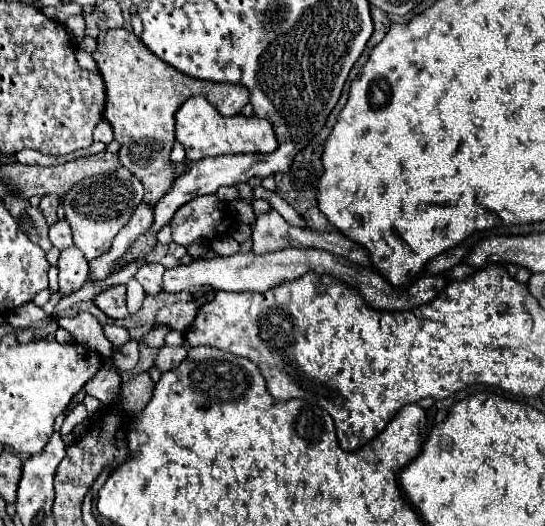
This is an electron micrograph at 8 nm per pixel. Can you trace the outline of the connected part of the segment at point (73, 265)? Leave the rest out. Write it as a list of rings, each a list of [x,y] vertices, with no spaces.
[[[68,247],[64,251],[60,251],[58,257],[58,279],[60,279],[60,295],[70,295],[76,289],[80,289],[84,285],[84,281],[88,279],[90,267],[88,261],[84,259],[84,255],[78,251],[78,247]]]

